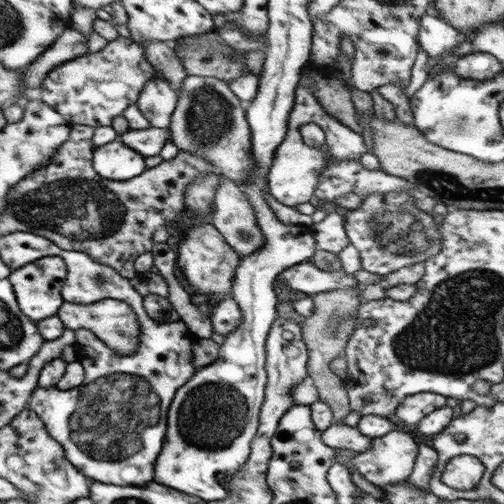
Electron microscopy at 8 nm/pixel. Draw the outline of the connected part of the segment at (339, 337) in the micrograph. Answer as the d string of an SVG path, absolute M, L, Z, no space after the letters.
M357 283L352 288L313 294L314 313L310 317L306 317L301 325L302 338L308 350L307 376L315 385L319 400L330 406L335 424L343 424L344 419L350 414L351 408L347 395L347 382L334 374L329 367L330 363L336 361L336 358L344 356L344 350L354 327L363 319L357 317L358 307L362 304L358 294L365 287L366 285Z

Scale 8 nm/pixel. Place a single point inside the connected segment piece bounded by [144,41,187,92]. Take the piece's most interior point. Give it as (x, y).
(162, 55)

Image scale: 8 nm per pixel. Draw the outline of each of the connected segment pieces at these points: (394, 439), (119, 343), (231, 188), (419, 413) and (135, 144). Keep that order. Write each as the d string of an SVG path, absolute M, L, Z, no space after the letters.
M392 430L372 439L371 447L366 452L358 453L351 462L368 482L385 489L388 483L399 483L410 476L418 447L413 435Z
M105 298L92 304L76 304L64 301L57 312L58 318L63 322L66 329L73 331L86 328L103 340L112 350L120 356L130 356L136 352L139 343L139 322L136 313L126 302L111 298Z
M221 175L221 181L216 189L211 224L218 229L234 252L240 256L248 256L256 252L265 243L265 236L259 227L256 211L247 200L248 197L239 185L232 182L227 176Z
M422 392L402 400L395 413L406 425L417 426L430 412L446 406L446 400L446 396Z
M150 127L144 130L128 129L121 137L121 141L127 144L134 152L140 156L148 158L160 155L166 140L171 136L169 129Z

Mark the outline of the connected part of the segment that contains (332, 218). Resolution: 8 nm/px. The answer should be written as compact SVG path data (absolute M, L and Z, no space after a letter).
M342 210L332 212L318 223L312 224L312 231L318 249L340 254L349 245L349 238L345 231Z

